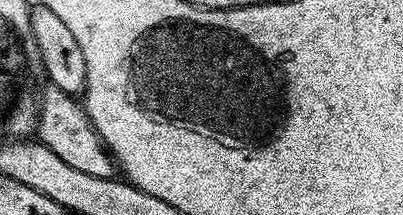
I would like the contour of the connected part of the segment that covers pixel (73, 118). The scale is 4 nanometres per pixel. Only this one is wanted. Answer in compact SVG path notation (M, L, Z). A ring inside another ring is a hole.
M51 86L45 87L46 90L38 100L38 140L62 162L69 166L74 166L74 170L82 170L82 174L94 174L98 178L112 176L114 172L114 157L108 151L104 139L100 137L96 127L92 125L92 119L84 112L84 107L76 101L71 95L63 92L60 88ZM113 168L113 170L112 170Z

